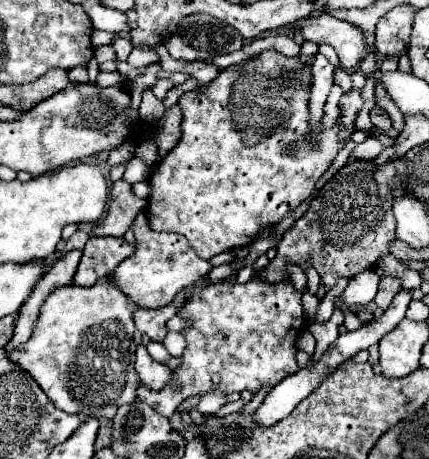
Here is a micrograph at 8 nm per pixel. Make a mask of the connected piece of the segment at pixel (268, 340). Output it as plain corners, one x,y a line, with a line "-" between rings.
253,277
247,283
237,283
235,279
211,283
209,287
197,289
197,293
193,293
177,309
177,315
187,321
187,325
181,331
187,339
187,347
185,347
185,353
179,357
181,361
179,367
173,371
173,385
163,387
159,391
153,391
143,383
139,383
137,387
137,399
149,403
157,413
165,417
171,417
175,407
179,407
189,397
205,397
207,393
211,393
215,387
213,377
221,377
219,391
225,395
233,391
241,393
245,389
255,395
265,385
273,387
287,375
293,375
295,371
299,371
299,365
295,361
295,353
297,353
295,341
299,333
305,329
305,317
301,307
301,291
297,291
291,281
277,283
277,287
257,277

